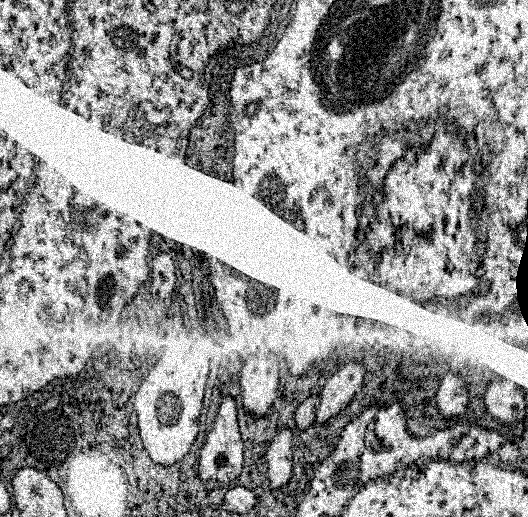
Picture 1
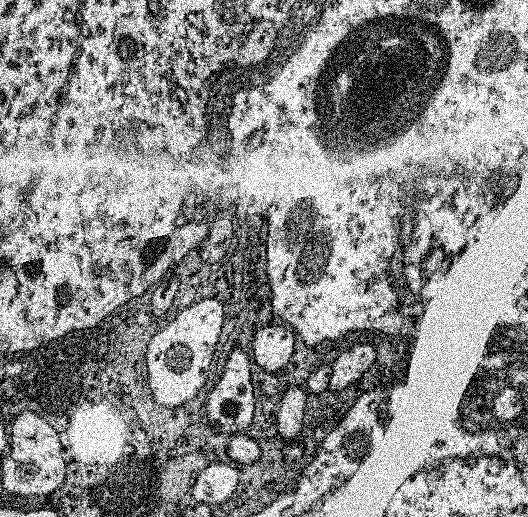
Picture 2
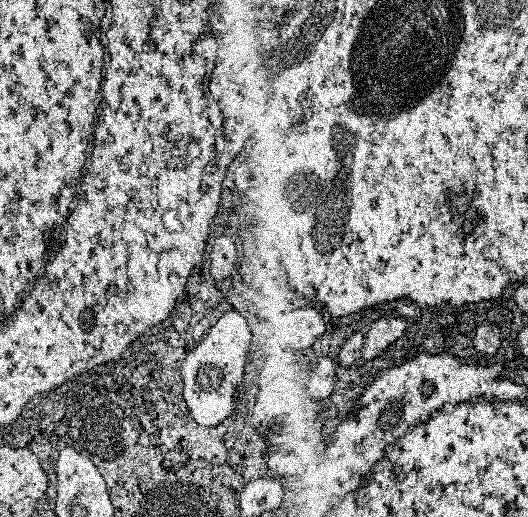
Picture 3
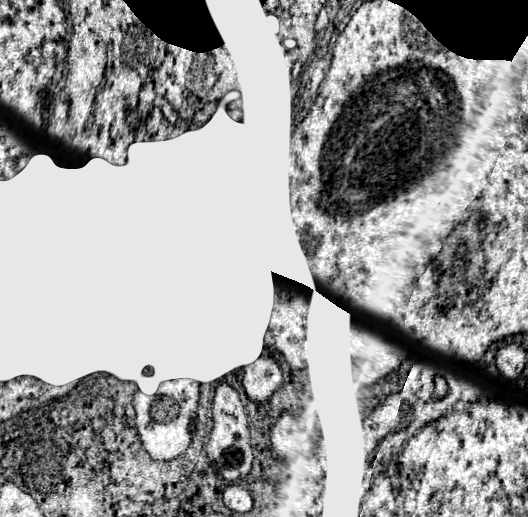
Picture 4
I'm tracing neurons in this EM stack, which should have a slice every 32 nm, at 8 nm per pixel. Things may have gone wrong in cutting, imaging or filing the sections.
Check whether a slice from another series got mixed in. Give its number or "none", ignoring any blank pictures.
none

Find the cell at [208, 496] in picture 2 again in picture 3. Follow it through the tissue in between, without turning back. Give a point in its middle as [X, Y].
[260, 496]

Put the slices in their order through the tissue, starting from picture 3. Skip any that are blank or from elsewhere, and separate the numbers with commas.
3, 4, 2, 1

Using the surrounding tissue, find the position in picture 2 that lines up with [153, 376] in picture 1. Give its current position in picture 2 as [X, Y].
[167, 331]

